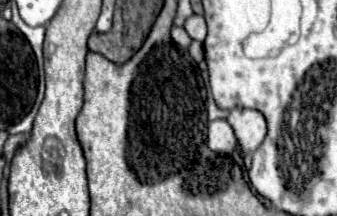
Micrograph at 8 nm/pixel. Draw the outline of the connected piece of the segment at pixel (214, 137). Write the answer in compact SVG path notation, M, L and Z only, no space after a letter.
M218 118L208 124L208 146L210 150L220 154L232 154L232 150L236 148L236 136L228 120Z

